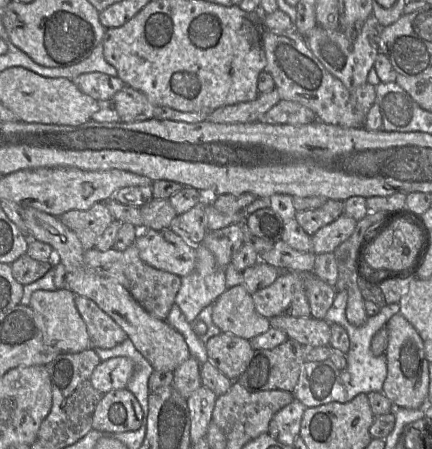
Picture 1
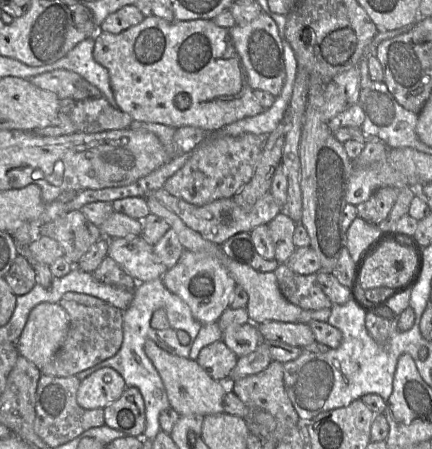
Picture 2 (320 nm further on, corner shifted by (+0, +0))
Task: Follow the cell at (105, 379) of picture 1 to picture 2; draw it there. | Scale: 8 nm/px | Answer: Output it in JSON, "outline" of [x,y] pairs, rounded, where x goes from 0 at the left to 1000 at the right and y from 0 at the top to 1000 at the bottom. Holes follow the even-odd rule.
{"outline":[[[241,817],[185,851],[176,891],[194,911],[241,911],[269,893],[289,864],[285,840],[262,820]]]}

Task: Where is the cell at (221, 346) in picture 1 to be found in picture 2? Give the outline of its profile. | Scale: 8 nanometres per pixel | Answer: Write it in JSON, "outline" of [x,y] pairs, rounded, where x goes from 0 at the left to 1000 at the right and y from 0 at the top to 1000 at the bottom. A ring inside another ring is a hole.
{"outline":[[[512,755],[470,773],[454,804],[491,844],[528,855],[532,831],[549,800],[546,788]]]}

